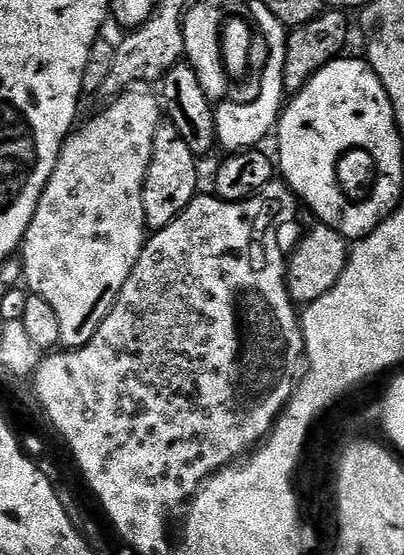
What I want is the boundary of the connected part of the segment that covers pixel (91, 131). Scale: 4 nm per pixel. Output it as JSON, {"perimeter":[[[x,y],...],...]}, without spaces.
{"perimeter":[[[132,87],[120,93],[96,117],[89,118],[84,125],[82,122],[63,142],[53,175],[23,236],[22,280],[34,296],[53,306],[61,326],[59,345],[64,350],[85,347],[85,343],[97,335],[97,327],[101,327],[121,287],[125,287],[125,279],[129,279],[149,233],[143,188],[157,127],[161,123],[161,101],[156,94],[154,97],[143,89],[146,88]]]}

